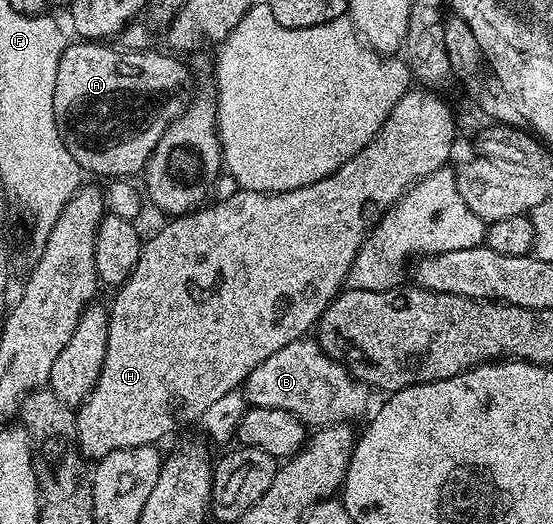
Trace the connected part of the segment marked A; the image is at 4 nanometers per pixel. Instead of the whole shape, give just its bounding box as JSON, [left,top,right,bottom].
[54,39,190,179]

